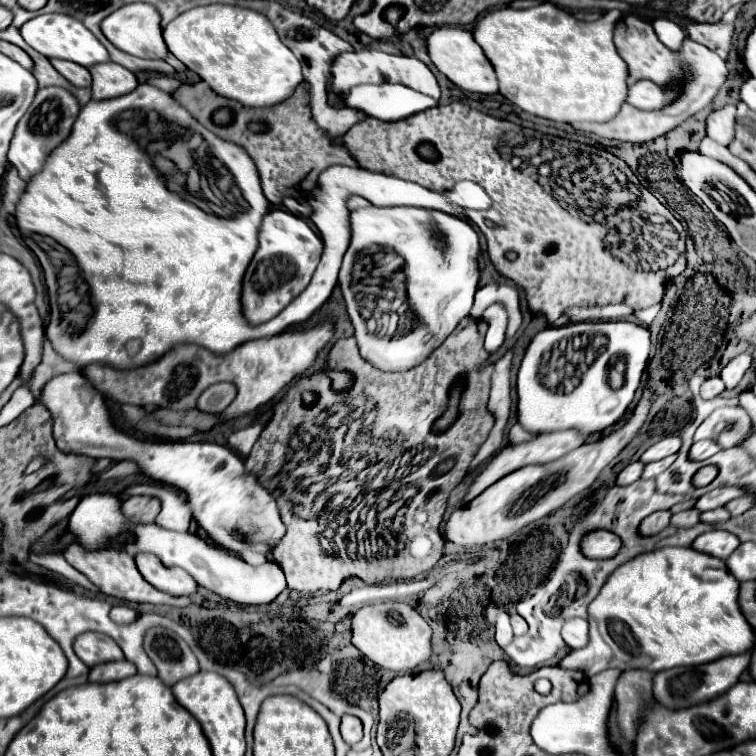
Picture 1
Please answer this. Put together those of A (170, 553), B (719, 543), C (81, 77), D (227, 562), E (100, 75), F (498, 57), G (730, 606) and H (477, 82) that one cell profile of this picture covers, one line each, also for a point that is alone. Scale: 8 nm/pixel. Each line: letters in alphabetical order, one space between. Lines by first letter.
A D
B
C
E
F
G
H

